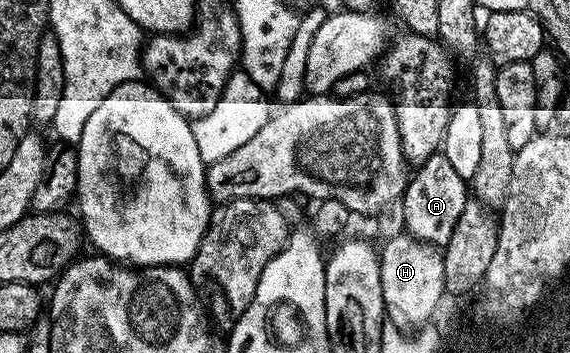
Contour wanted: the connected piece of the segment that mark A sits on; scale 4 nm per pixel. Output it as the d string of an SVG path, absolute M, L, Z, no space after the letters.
M440 151L432 153L422 165L416 166L414 173L417 174L408 178L405 192L399 201L401 213L405 216L405 225L409 228L406 229L408 236L429 245L443 247L447 239L451 239L451 231L455 231L459 215L463 215L467 200L467 182L451 168L447 155Z

